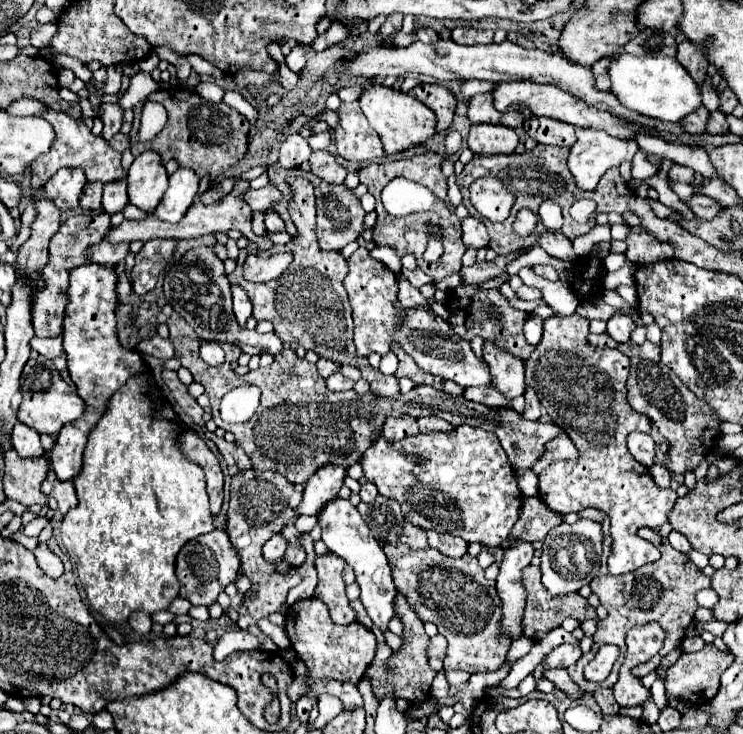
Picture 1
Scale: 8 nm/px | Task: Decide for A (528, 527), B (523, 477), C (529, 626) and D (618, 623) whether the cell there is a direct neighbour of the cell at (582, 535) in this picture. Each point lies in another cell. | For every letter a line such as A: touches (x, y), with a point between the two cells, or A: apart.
A: touches (551, 528)
B: apart
C: touches (548, 590)
D: touches (601, 544)

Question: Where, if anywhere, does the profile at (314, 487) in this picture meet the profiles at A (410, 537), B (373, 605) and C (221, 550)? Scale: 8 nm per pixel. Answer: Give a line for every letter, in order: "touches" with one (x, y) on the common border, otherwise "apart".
A: apart
B: touches (325, 505)
C: apart

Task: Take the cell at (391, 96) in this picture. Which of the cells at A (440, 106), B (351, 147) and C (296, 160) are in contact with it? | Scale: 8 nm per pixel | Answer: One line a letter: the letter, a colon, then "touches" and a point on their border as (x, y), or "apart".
A: touches (427, 106)
B: touches (372, 127)
C: apart

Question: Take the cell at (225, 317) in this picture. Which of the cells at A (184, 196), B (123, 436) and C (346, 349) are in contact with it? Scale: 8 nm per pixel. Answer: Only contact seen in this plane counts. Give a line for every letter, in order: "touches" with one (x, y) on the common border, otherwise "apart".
A: apart
B: apart
C: touches (278, 336)

